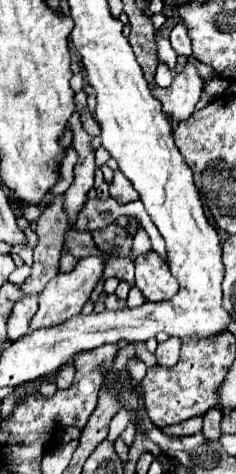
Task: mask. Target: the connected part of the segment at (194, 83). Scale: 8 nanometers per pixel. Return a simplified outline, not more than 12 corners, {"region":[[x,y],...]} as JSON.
{"region":[[193,65],[171,87],[149,87],[171,125],[193,115],[203,81]]}

